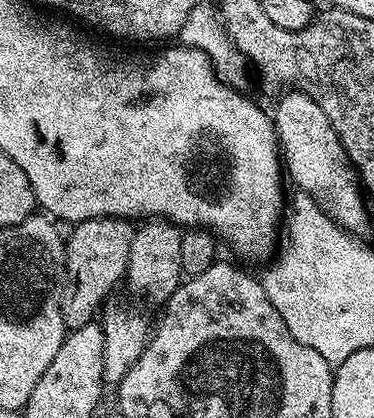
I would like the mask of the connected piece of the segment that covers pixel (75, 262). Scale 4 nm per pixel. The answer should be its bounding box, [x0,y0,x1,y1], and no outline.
[60,217,133,330]

